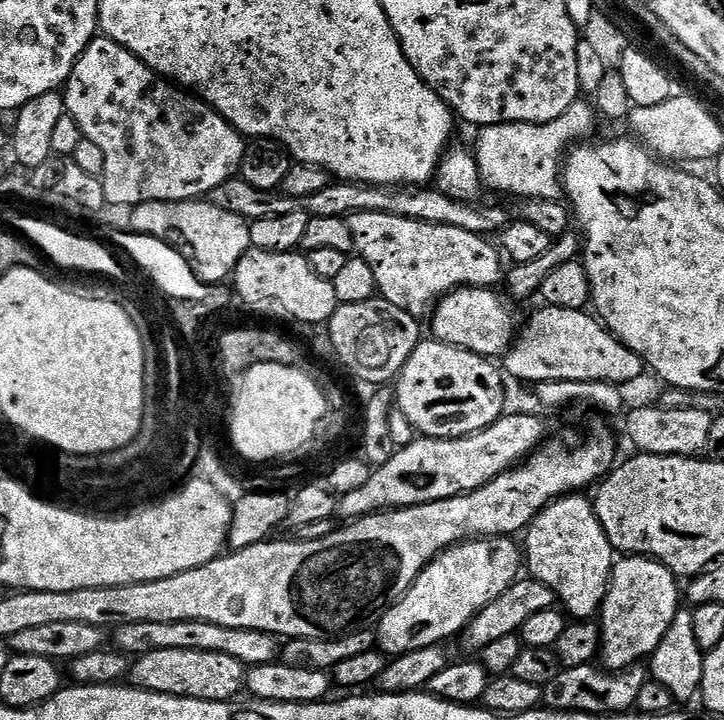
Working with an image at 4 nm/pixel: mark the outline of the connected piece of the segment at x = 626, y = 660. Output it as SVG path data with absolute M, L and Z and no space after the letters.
M625 555L613 563L608 593L598 613L599 659L607 671L627 672L658 650L658 642L662 642L666 630L670 630L670 622L674 622L682 608L682 588L676 584L678 577L651 556Z

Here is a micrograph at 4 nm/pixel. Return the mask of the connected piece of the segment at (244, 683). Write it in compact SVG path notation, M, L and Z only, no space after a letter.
M150 650L129 663L127 683L138 690L226 704L248 687L249 665L231 654L214 654L214 650Z

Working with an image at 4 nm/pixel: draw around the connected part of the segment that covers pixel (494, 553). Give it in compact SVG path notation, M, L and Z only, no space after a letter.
M506 536L477 538L458 544L455 548L447 548L424 567L407 594L378 622L379 651L395 658L407 652L422 650L426 646L443 645L448 642L444 640L451 636L459 637L477 614L498 599L511 584L516 583L521 575L520 568L522 572L521 545Z

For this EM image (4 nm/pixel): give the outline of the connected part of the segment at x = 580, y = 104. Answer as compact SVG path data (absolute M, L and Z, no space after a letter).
M580 98L566 110L566 114L554 118L549 124L490 124L481 127L480 137L474 145L481 185L521 200L557 199L562 192L562 161L573 145L591 137L588 135L595 130L596 120L597 109L587 99Z

